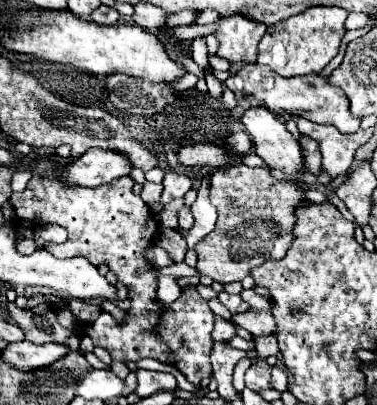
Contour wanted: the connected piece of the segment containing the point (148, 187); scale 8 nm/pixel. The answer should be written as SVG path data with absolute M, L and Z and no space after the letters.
M145 182L143 184L143 192L141 192L141 198L149 204L153 200L159 200L161 196L161 190L163 190L163 184L153 184L153 182Z

